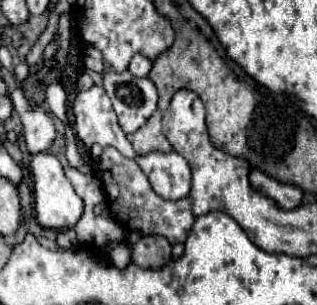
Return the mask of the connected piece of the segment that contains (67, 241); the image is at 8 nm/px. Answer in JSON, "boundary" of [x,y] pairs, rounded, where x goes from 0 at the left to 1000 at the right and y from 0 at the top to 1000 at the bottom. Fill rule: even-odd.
{"boundary":[[[218,748],[218,754],[199,754],[199,761],[180,761],[180,787],[186,813],[230,813],[243,800],[243,780],[237,780],[237,754]]]}

